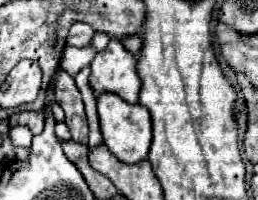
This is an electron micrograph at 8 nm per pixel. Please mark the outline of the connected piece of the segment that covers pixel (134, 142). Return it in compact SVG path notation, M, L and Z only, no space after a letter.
M102 94L98 98L98 118L100 118L104 144L118 160L122 160L124 164L138 164L148 158L150 142L152 142L152 124L146 108L142 108L140 104L130 106L120 96L114 94Z

